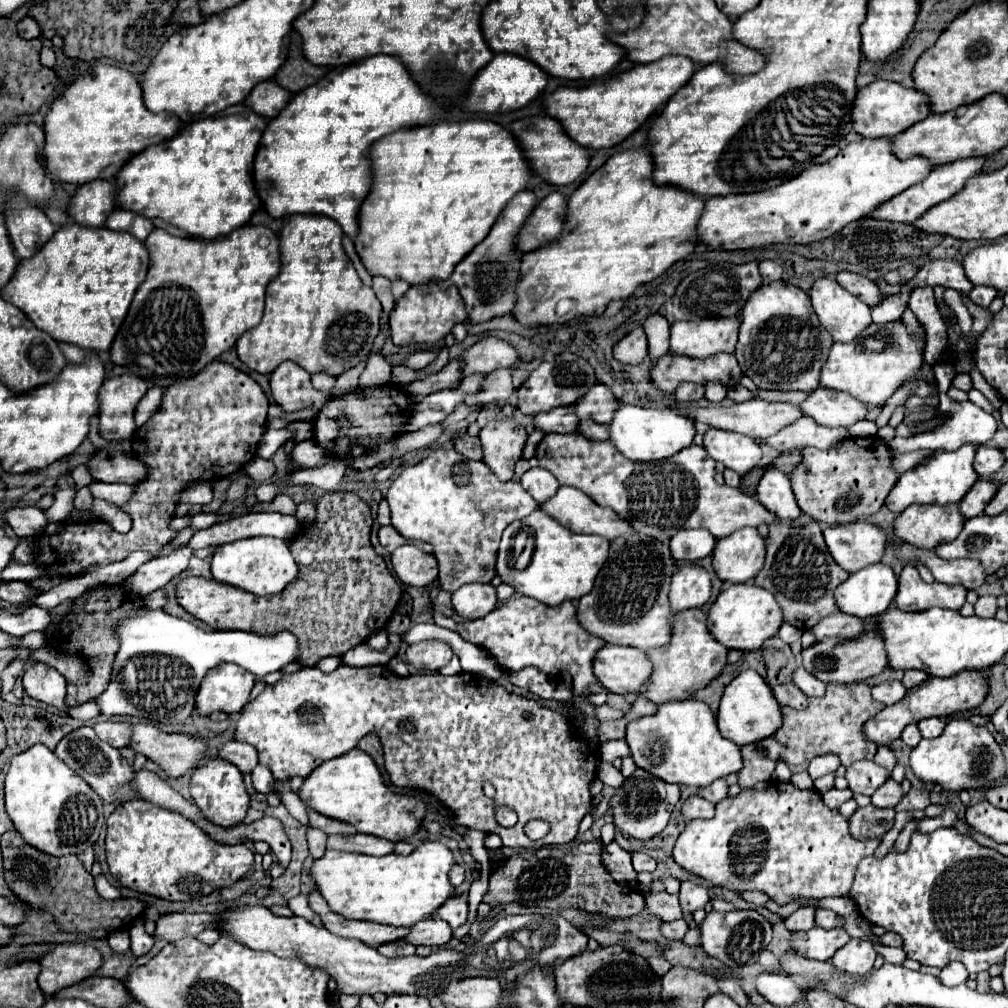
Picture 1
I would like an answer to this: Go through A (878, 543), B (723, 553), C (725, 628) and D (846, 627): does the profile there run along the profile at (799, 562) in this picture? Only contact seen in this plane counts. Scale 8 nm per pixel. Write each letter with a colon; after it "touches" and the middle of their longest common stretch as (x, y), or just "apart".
A: touches (830, 552)
B: touches (764, 560)
C: touches (773, 596)
D: touches (822, 618)

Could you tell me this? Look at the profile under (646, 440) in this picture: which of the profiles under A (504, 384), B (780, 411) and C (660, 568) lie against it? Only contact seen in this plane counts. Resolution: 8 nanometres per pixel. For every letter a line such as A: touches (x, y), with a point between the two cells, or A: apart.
A: apart
B: touches (680, 413)
C: apart

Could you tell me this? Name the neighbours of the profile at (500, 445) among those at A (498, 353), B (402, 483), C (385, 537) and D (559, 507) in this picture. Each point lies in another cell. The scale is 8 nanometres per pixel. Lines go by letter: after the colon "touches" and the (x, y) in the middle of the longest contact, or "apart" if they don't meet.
A: apart
B: touches (494, 474)
C: apart
D: apart

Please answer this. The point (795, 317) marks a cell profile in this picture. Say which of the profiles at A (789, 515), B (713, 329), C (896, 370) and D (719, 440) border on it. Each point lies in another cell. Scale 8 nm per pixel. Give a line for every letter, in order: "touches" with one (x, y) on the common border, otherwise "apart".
A: apart
B: touches (737, 335)
C: touches (824, 364)
D: apart

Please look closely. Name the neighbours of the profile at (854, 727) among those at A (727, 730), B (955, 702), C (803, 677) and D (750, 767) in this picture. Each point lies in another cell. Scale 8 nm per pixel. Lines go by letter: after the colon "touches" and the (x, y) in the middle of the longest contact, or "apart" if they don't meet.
A: touches (781, 721)
B: touches (865, 723)
C: touches (821, 695)
D: touches (780, 743)

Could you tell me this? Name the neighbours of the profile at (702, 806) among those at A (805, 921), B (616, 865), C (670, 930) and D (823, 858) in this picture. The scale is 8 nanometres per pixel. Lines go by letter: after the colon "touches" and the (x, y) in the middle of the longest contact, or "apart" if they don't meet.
A: apart
B: apart
C: apart
D: touches (704, 818)

